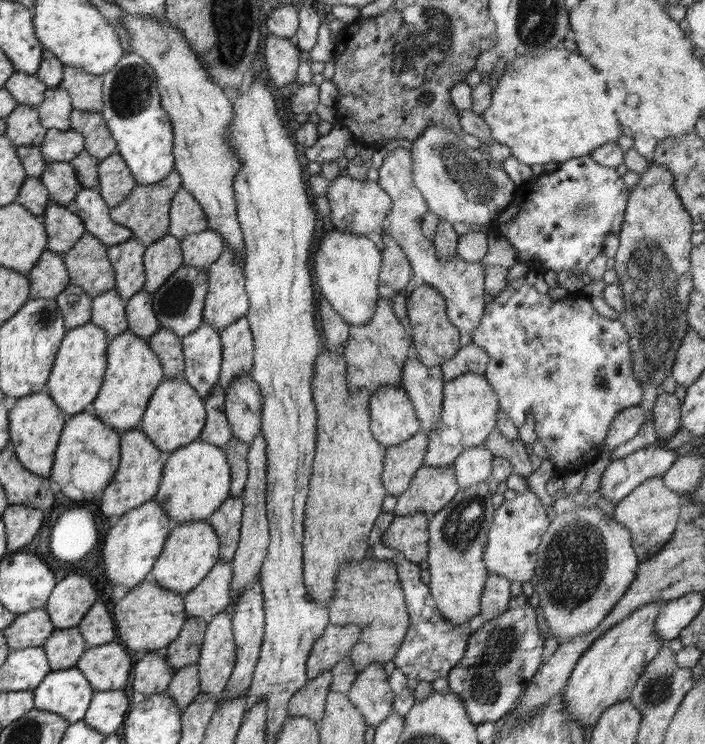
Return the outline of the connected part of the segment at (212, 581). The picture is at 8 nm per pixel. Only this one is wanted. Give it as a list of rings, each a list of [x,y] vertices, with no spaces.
[[[218,560],[197,586],[182,596],[185,614],[208,623],[219,612],[228,610],[232,577],[232,560]]]

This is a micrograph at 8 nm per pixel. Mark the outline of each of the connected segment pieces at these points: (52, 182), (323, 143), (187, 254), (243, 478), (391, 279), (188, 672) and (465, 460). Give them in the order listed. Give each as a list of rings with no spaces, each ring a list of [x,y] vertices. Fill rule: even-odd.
[[[46,163],[44,173],[39,177],[47,188],[49,200],[71,206],[76,193],[83,188],[76,177],[73,163]]]
[[[334,125],[328,134],[318,137],[311,147],[300,147],[303,156],[310,162],[322,164],[324,161],[333,161],[344,156],[344,149],[348,144],[355,144],[352,133],[342,126]]]
[[[206,229],[181,240],[183,264],[206,268],[216,262],[225,246],[225,240],[215,231]]]
[[[232,436],[231,440],[226,444],[224,452],[230,465],[230,474],[232,475],[229,496],[243,496],[243,490],[247,483],[249,446]]]
[[[386,233],[381,236],[383,249],[379,280],[394,290],[404,289],[412,278],[412,267],[402,247]]]
[[[198,662],[176,669],[165,690],[181,712],[201,693],[198,671]]]
[[[483,446],[468,447],[453,462],[458,484],[462,488],[488,481],[494,456]]]

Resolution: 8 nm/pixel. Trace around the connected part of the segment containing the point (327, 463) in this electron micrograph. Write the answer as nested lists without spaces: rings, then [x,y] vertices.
[[[325,348],[320,354],[316,357],[315,367],[314,367],[314,377],[312,377],[312,396],[314,396],[314,405],[316,405],[316,413],[318,413],[318,422],[316,423],[317,431],[316,435],[316,454],[313,458],[312,463],[312,474],[309,480],[309,491],[308,498],[306,501],[305,514],[304,518],[304,538],[302,541],[303,544],[303,579],[304,584],[306,585],[308,594],[311,596],[312,600],[315,600],[318,604],[321,604],[323,607],[328,608],[332,600],[333,592],[335,591],[335,580],[338,569],[340,566],[338,564],[344,564],[348,561],[361,561],[366,557],[366,550],[369,547],[369,534],[371,533],[372,527],[376,524],[378,516],[382,514],[382,500],[386,496],[386,489],[381,481],[381,474],[383,471],[383,462],[386,456],[387,448],[384,447],[374,436],[372,435],[371,426],[370,426],[370,395],[371,392],[368,390],[356,390],[352,392],[352,389],[348,387],[346,383],[346,363],[345,358],[342,355],[339,355],[334,351],[333,348]]]

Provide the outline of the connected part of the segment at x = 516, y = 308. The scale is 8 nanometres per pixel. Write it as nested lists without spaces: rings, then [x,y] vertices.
[[[525,276],[516,278],[512,283],[508,283],[504,290],[501,290],[500,294],[494,296],[492,302],[489,302],[484,307],[484,314],[481,316],[480,324],[477,324],[476,330],[471,334],[471,338],[472,343],[477,344],[488,353],[489,359],[484,376],[487,378],[490,386],[492,386],[492,389],[494,389],[496,396],[498,396],[501,410],[510,416],[511,422],[518,428],[525,423],[527,415],[532,412],[537,440],[546,447],[548,459],[554,462],[556,473],[560,475],[567,476],[592,466],[602,450],[604,450],[606,435],[608,435],[608,431],[616,416],[620,415],[620,412],[623,412],[625,409],[641,405],[643,392],[641,384],[632,374],[631,348],[629,347],[629,332],[627,328],[618,319],[612,320],[611,318],[600,316],[590,299],[579,292],[573,291],[563,299],[554,300],[549,293],[541,294],[536,291],[534,286],[528,285],[525,281]]]

